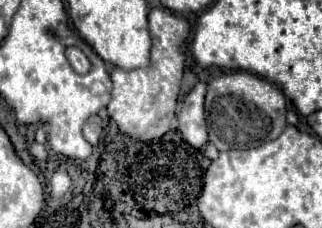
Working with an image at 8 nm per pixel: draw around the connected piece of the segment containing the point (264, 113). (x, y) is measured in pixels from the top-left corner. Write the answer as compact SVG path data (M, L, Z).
M236 71L214 77L206 91L206 121L210 127L210 141L218 151L254 149L266 141L278 139L286 127L286 97L284 93L260 79L258 75Z

